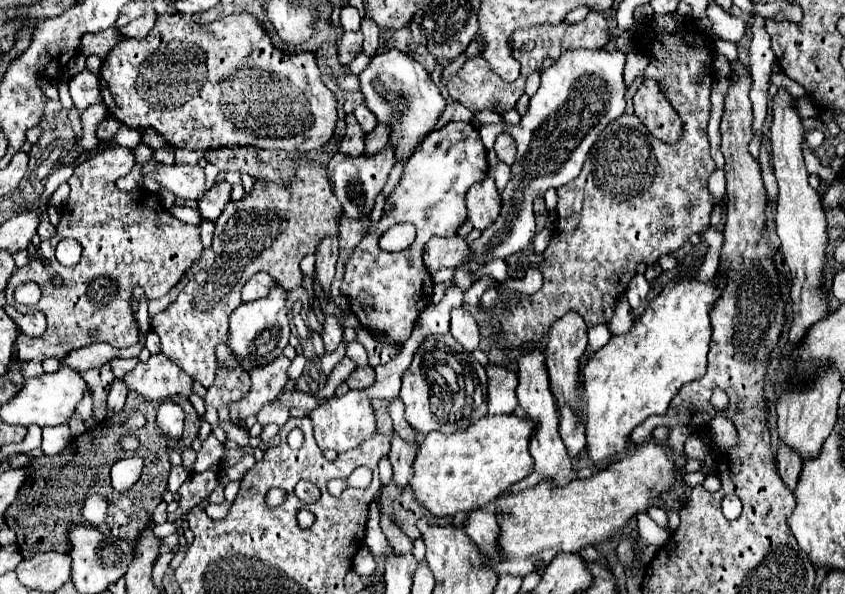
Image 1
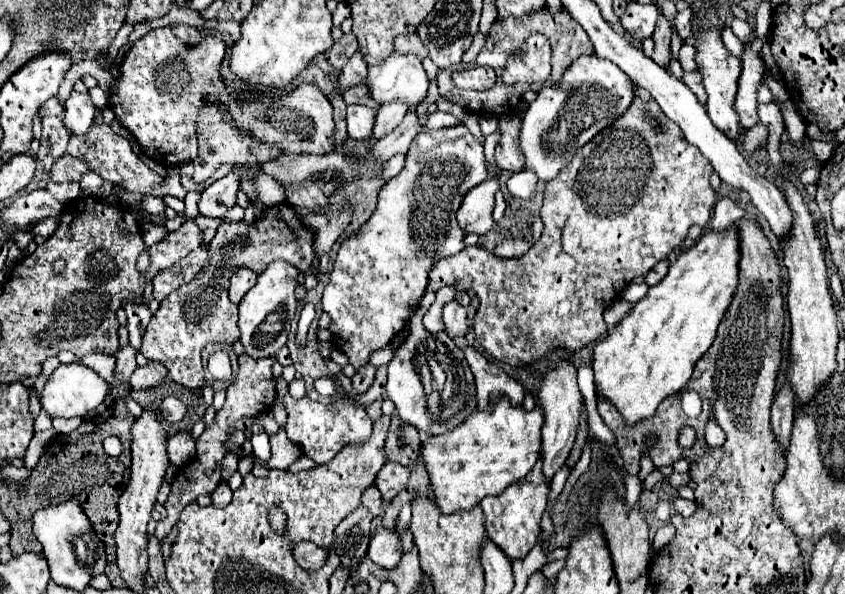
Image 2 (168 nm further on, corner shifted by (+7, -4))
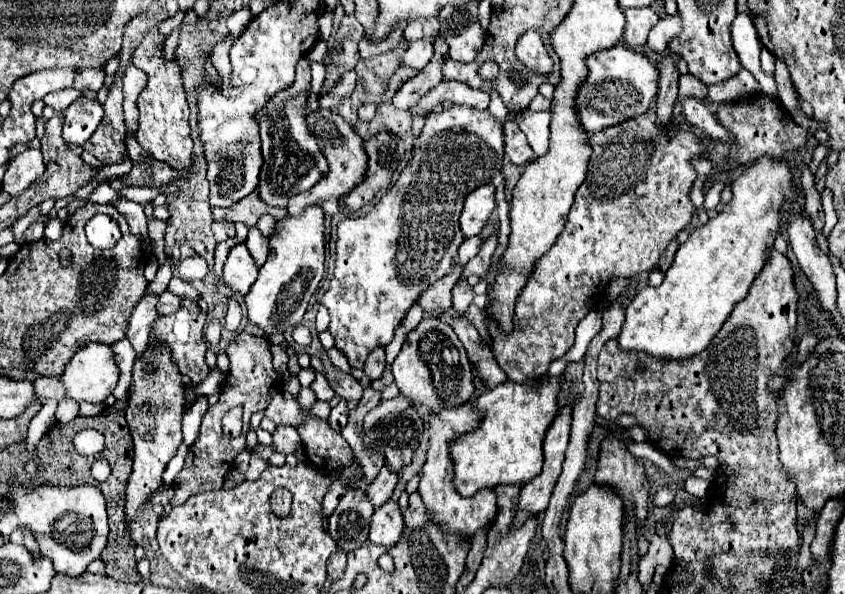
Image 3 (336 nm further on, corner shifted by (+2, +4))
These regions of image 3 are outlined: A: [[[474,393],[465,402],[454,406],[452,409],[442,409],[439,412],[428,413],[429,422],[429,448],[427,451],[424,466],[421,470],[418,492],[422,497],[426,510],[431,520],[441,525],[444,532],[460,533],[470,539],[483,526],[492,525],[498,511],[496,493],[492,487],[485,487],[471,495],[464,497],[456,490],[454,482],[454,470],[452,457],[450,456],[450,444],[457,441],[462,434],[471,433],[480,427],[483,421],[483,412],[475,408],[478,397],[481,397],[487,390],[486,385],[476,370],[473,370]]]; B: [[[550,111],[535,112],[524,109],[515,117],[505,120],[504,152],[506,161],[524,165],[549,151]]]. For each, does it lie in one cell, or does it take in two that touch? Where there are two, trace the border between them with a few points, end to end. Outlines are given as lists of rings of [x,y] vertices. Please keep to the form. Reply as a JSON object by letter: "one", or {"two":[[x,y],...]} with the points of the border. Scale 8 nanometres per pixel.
{"A":"one","B":{"two":[[513,118],[517,127],[526,137],[529,147],[535,156]]}}

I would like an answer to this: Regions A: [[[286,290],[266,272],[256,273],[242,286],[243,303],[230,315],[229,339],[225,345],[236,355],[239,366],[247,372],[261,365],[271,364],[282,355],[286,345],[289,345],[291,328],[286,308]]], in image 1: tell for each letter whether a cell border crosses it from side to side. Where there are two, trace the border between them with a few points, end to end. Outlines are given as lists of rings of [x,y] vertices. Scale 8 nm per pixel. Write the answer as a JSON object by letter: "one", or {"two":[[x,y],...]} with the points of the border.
{"A":{"two":[[275,283],[263,296],[243,302]]}}

